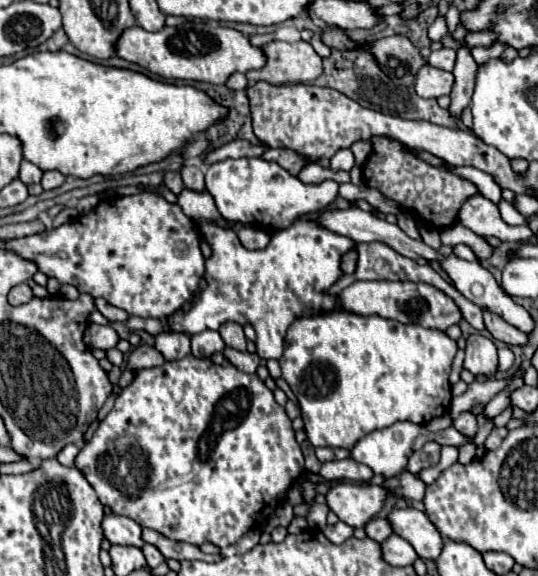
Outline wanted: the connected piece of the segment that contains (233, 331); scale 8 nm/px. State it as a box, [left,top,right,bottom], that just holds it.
[219,322,247,352]

